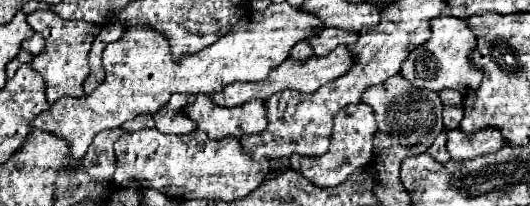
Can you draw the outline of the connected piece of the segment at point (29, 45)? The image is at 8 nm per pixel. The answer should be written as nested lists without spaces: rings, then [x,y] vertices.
[[[34,33],[34,37],[30,37],[30,39],[26,39],[26,41],[22,43],[22,49],[28,51],[32,57],[34,57],[34,55],[40,55],[40,51],[44,49],[44,39],[42,39],[42,35]]]

